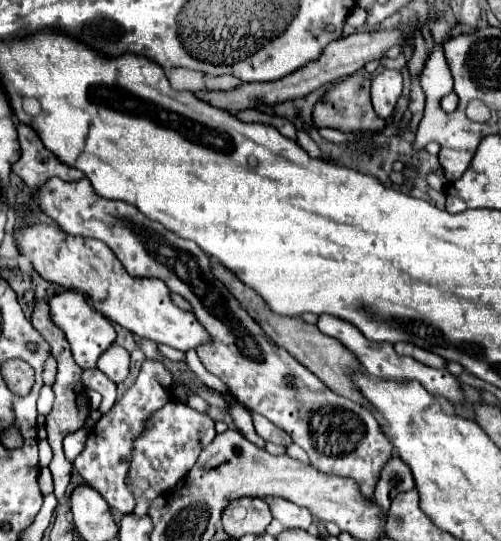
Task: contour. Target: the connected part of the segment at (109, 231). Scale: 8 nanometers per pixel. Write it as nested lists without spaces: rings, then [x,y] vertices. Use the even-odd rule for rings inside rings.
[[[51,177],[33,193],[33,201],[63,231],[103,241],[131,275],[157,277],[165,281],[169,291],[185,297],[193,307],[191,313],[211,337],[209,343],[203,343],[197,349],[205,369],[225,381],[231,395],[241,405],[283,429],[295,445],[305,449],[313,467],[353,477],[361,491],[373,497],[373,485],[381,465],[393,451],[393,445],[379,427],[373,411],[335,395],[283,347],[277,347],[227,287],[215,279],[211,273],[211,259],[195,243],[177,239],[177,235],[163,225],[143,219],[143,215],[129,203],[99,199],[85,177],[73,183]]]

